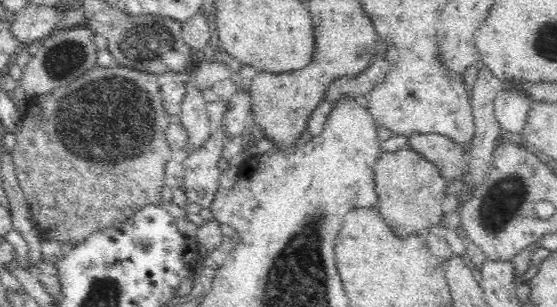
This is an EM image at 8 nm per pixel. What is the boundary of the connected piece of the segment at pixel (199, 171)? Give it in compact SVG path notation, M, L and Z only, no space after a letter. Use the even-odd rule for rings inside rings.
M216 126L202 147L183 156L185 174L181 189L185 191L188 203L198 203L202 208L212 205L220 188L218 161L222 159L225 141L225 133Z

